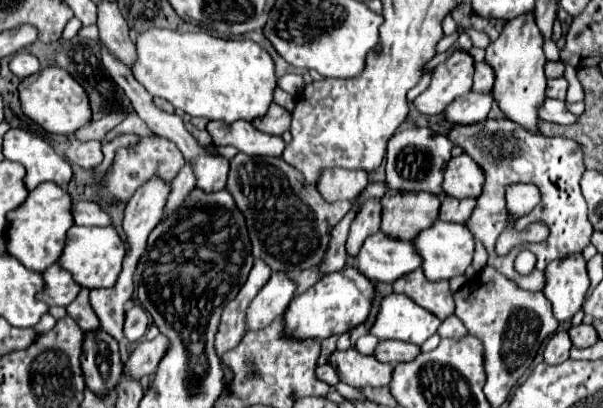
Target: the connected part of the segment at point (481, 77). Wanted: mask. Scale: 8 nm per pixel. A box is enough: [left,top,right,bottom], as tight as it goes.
[472,61,492,93]

